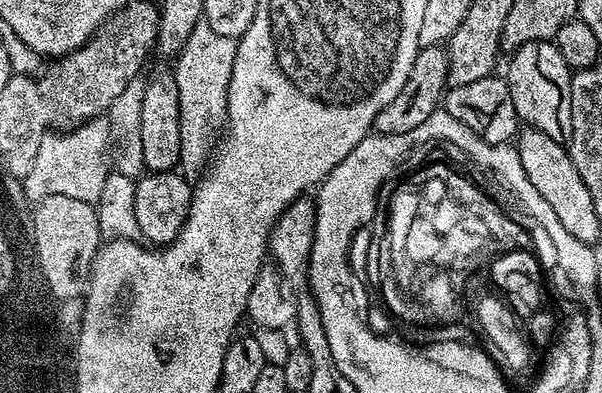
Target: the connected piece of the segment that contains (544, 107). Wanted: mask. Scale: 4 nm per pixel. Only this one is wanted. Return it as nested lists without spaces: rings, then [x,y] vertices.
[[[553,41],[529,42],[513,51],[510,67],[504,71],[508,92],[512,92],[512,104],[516,104],[519,123],[552,136],[552,140],[569,143],[572,136],[572,92],[570,91],[571,69],[564,64],[564,56]]]

